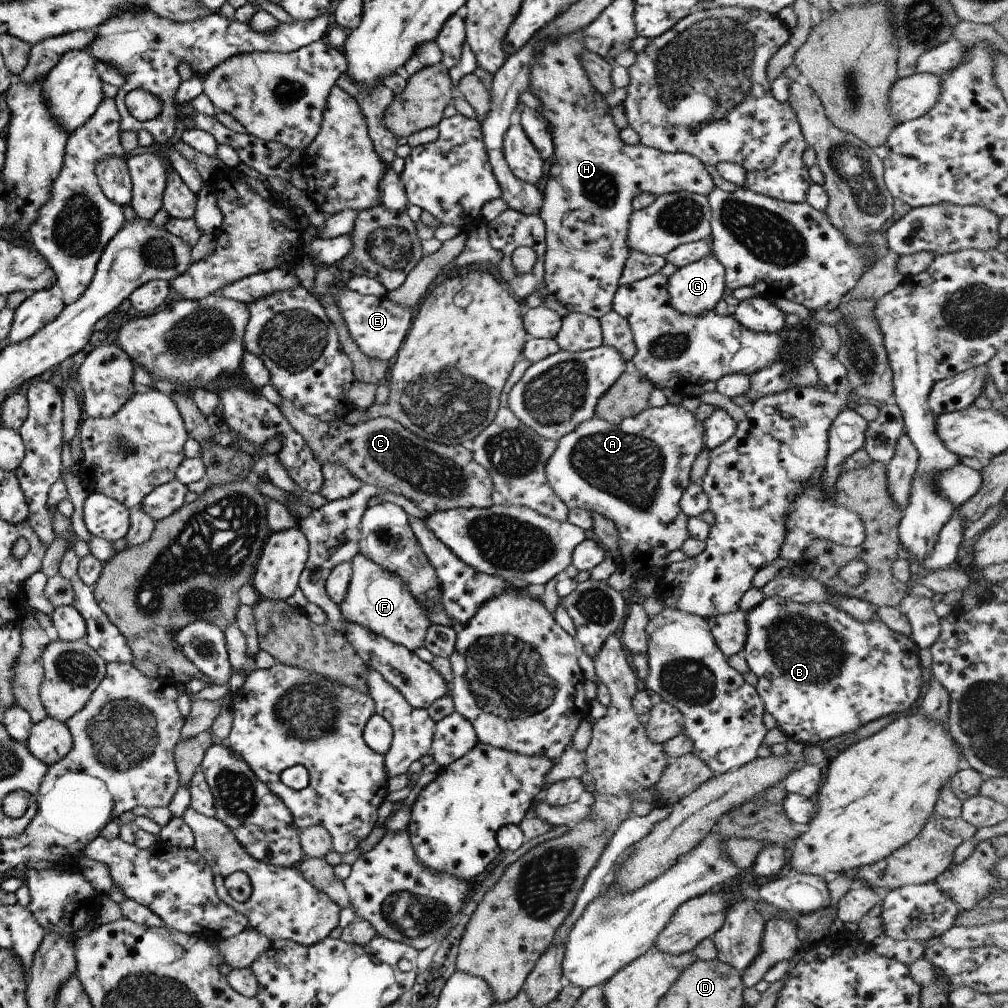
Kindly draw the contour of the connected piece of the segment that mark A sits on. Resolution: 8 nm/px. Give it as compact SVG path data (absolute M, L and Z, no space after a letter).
M680 404L648 407L636 416L625 418L620 424L592 418L557 442L545 468L546 476L556 496L569 509L586 509L611 520L619 534L620 567L630 570L636 580L649 579L659 568L668 568L667 554L680 549L689 537L689 517L681 509L680 501L692 483L690 470L696 456L702 452L703 436L703 423Z

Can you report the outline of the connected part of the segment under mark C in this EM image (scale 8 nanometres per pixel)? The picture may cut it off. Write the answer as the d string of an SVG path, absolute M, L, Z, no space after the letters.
M282 398L279 409L292 428L307 442L320 466L340 463L362 483L377 486L382 492L404 495L428 514L458 507L484 508L493 505L491 494L494 483L490 473L474 460L473 454L463 445L443 445L423 439L389 416L368 418L352 425L345 423L343 419L326 422L306 414L289 398Z

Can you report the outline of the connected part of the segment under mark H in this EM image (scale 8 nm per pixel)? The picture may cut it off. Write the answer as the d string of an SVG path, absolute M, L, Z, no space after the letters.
M584 29L562 35L554 42L540 41L535 46L534 62L529 68L528 90L541 102L538 112L549 124L554 145L544 198L538 211L546 231L545 285L549 294L554 295L570 313L584 313L600 320L613 310L613 298L620 286L619 278L630 256L628 229L634 211L634 197L644 193L659 197L680 191L708 197L716 186L704 163L690 153L665 153L623 141L619 135L621 130L611 115L612 108L606 103L604 95L594 88L581 65L581 54L585 50Z

